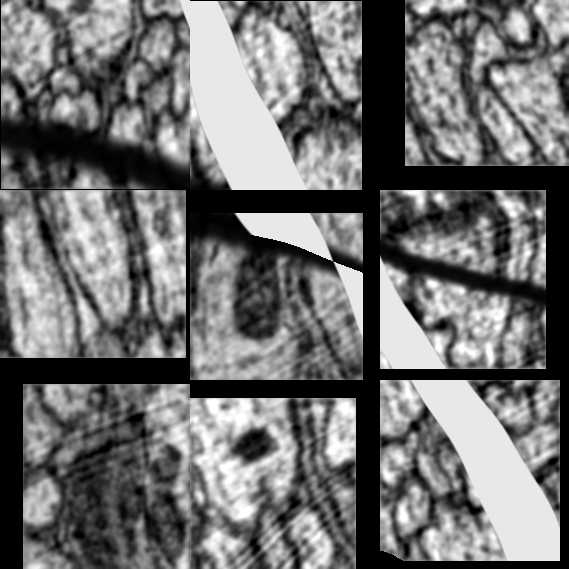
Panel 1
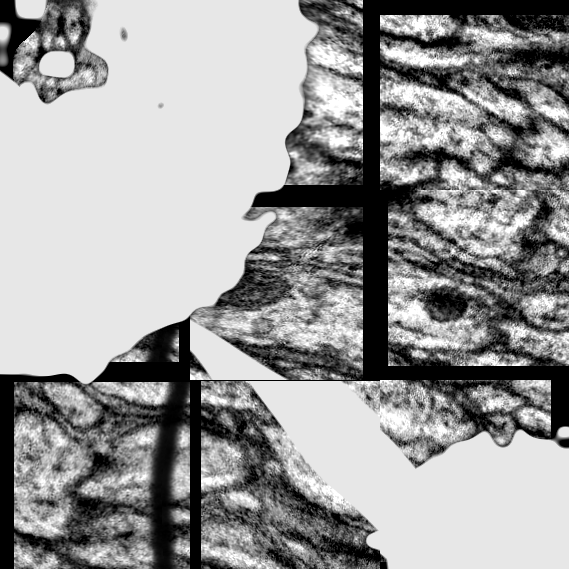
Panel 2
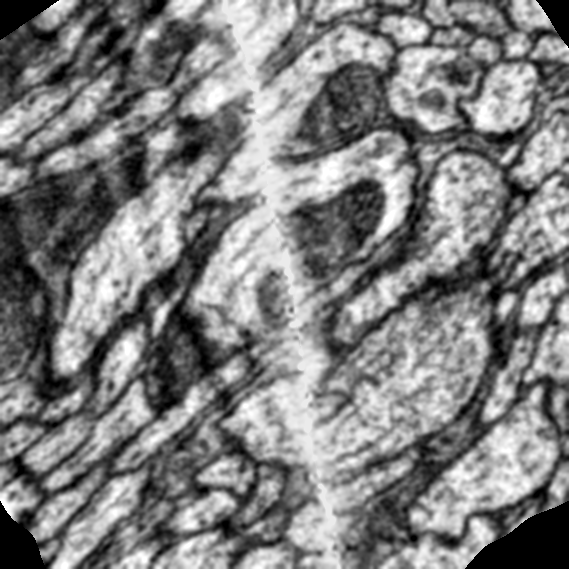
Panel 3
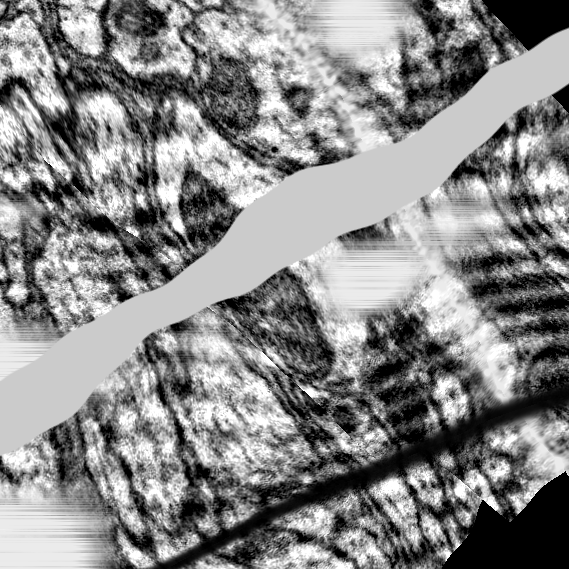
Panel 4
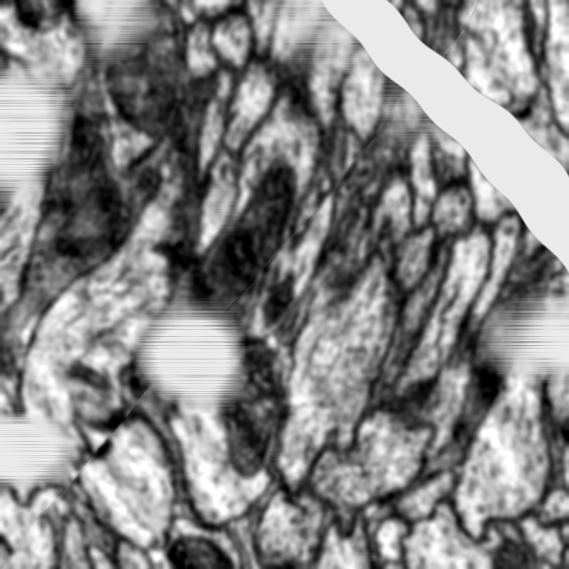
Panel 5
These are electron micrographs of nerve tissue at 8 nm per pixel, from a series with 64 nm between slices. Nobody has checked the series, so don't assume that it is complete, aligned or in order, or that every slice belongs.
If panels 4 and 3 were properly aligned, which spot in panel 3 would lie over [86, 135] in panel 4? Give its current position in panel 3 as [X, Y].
[503, 179]

